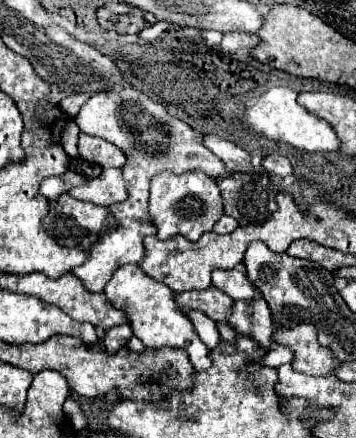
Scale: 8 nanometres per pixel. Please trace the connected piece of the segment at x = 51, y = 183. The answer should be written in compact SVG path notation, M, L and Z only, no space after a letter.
M67 171L65 175L43 179L43 183L39 187L39 195L43 195L47 201L55 201L55 199L59 199L59 195L63 195L65 191L69 191L81 183L85 183L85 179L79 173Z

